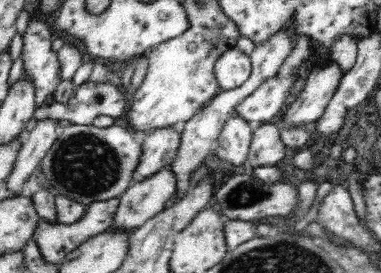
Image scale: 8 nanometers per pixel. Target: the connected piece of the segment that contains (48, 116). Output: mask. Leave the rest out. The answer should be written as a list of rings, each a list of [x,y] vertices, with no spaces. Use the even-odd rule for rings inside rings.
[[[85,82],[74,89],[66,105],[43,105],[35,110],[33,117],[37,122],[49,120],[90,126],[100,115],[122,118],[126,114],[128,100],[129,96],[109,82]]]

